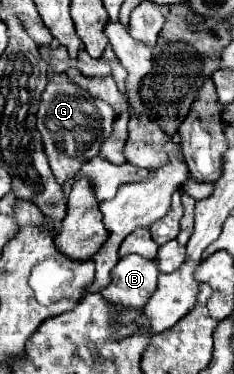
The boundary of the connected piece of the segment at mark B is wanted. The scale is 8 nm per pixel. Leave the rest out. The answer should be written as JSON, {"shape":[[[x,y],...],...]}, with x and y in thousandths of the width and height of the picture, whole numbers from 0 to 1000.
{"shape":[[[594,682],[526,687],[491,719],[474,762],[432,778],[449,805],[474,805],[491,826],[611,821],[671,767],[671,703]]]}

